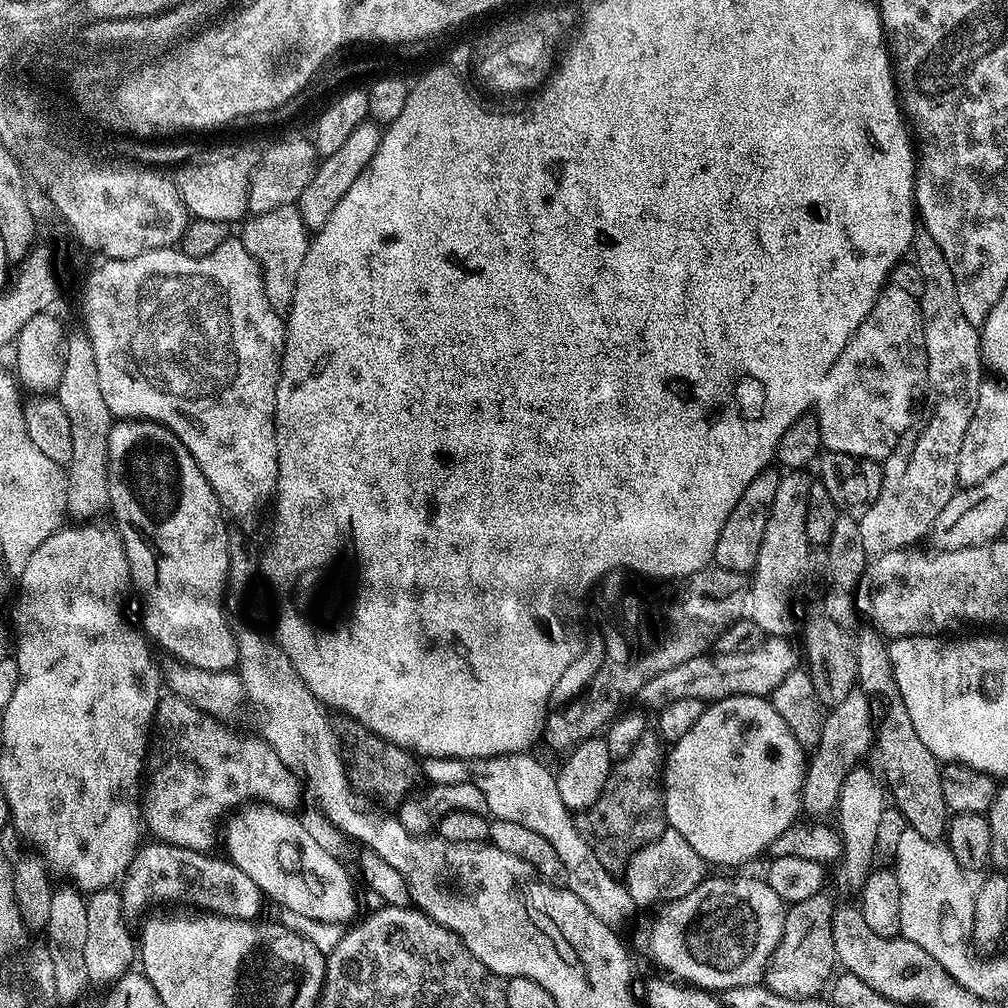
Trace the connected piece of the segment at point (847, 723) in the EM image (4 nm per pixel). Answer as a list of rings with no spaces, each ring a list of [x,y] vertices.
[[[855,690],[825,715],[820,740],[811,749],[804,773],[800,802],[803,811],[812,815],[809,817],[824,818],[827,817],[824,816],[827,812],[832,814],[837,811],[839,791],[842,790],[846,776],[863,761],[860,759],[874,744],[874,708],[872,716],[871,707],[873,708],[873,705],[869,697]]]

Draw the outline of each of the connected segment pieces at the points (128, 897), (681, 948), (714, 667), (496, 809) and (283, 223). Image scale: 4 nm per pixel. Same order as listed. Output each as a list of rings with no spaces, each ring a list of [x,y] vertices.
[[[163,842],[145,843],[132,859],[131,866],[128,867],[122,878],[122,895],[124,909],[127,913],[140,912],[150,904],[158,902],[168,902],[170,900],[185,900],[188,904],[193,904],[193,909],[203,910],[205,913],[216,913],[220,916],[229,916],[232,919],[244,919],[255,921],[260,915],[260,900],[262,894],[242,870],[238,870],[227,858],[215,860],[212,854],[195,852],[189,848],[179,848],[173,844]]]
[[[709,875],[697,888],[690,890],[690,894],[680,900],[667,901],[660,910],[660,917],[653,922],[652,933],[648,936],[648,952],[656,959],[657,966],[665,968],[669,977],[685,985],[724,994],[729,988],[759,985],[763,981],[768,960],[782,938],[786,905],[770,890],[767,879]]]
[[[768,638],[763,642],[765,644],[760,644],[757,648],[725,651],[725,656],[703,654],[692,657],[689,661],[650,678],[642,686],[639,699],[644,699],[653,710],[659,710],[679,700],[715,702],[731,696],[771,697],[772,691],[780,685],[782,678],[797,671],[798,664],[791,650],[784,645],[787,643],[783,639]]]
[[[527,751],[512,752],[508,756],[490,756],[488,758],[442,758],[430,756],[421,759],[418,772],[421,777],[428,779],[429,785],[458,786],[462,782],[470,782],[486,794],[488,812],[497,820],[516,822],[532,830],[534,834],[542,834],[558,858],[562,858],[562,866],[566,870],[568,879],[566,886],[575,896],[586,902],[588,909],[594,913],[602,923],[616,926],[619,920],[624,920],[634,911],[630,894],[624,889],[623,883],[616,880],[613,873],[586,846],[586,838],[578,834],[573,813],[562,802],[558,795],[556,777],[547,772],[534,757],[528,756]]]
[[[287,204],[262,216],[245,219],[242,227],[246,250],[250,250],[260,267],[266,299],[281,318],[287,317],[294,302],[294,290],[298,286],[298,270],[302,270],[302,262],[306,262],[310,239],[310,230],[302,222],[299,207],[296,204]]]

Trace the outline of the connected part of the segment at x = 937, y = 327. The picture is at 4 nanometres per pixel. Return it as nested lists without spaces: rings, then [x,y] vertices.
[[[927,234],[917,235],[914,241],[914,265],[919,272],[919,280],[924,283],[922,286],[922,294],[920,295],[920,310],[924,314],[924,337],[926,338],[926,354],[928,355],[928,388],[936,397],[932,400],[932,413],[928,416],[928,421],[924,425],[917,427],[911,434],[904,436],[898,442],[898,446],[894,446],[894,450],[882,462],[884,469],[884,477],[882,478],[882,490],[878,494],[878,498],[874,502],[874,506],[870,506],[870,510],[866,510],[866,514],[859,517],[860,529],[862,530],[862,546],[866,549],[869,557],[881,556],[890,550],[898,550],[899,548],[911,548],[919,545],[919,540],[924,535],[931,533],[936,526],[938,514],[942,514],[942,510],[946,507],[946,502],[950,502],[950,498],[958,491],[958,454],[962,450],[962,442],[966,438],[966,430],[970,426],[970,418],[972,417],[972,409],[976,403],[976,395],[978,394],[978,386],[981,380],[985,379],[986,372],[982,367],[982,357],[980,355],[980,333],[977,325],[966,322],[966,314],[962,314],[962,306],[958,303],[958,286],[954,286],[954,274],[950,274],[950,266],[946,266],[946,258],[942,258],[942,252],[938,250],[938,246],[934,242],[934,238],[930,238]]]

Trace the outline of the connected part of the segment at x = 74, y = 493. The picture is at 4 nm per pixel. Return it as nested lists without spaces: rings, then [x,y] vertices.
[[[83,331],[76,332],[67,337],[64,350],[64,369],[62,370],[62,382],[54,390],[57,400],[62,402],[62,410],[66,410],[66,418],[70,418],[70,435],[74,445],[74,458],[66,466],[68,477],[68,510],[74,517],[88,522],[100,511],[109,507],[108,498],[108,443],[110,442],[110,430],[114,423],[114,417],[106,406],[106,398],[102,398],[102,386],[98,382],[98,362],[94,360],[94,346],[91,339]]]

